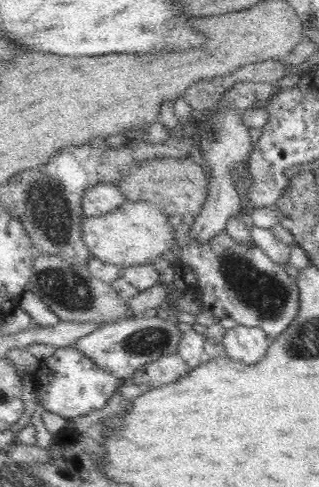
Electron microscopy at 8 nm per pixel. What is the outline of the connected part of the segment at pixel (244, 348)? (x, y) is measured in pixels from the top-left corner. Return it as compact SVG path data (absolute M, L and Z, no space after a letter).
M237 325L225 330L220 344L224 346L228 359L253 365L266 355L271 342L261 328Z

